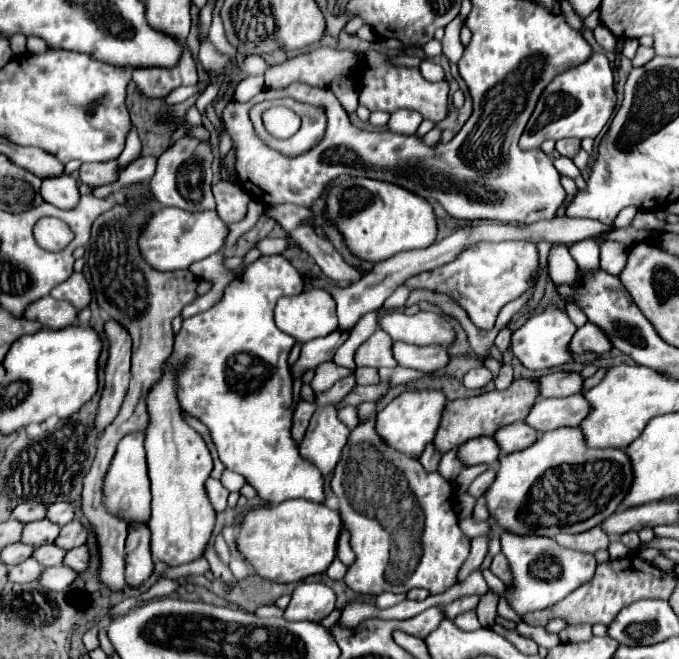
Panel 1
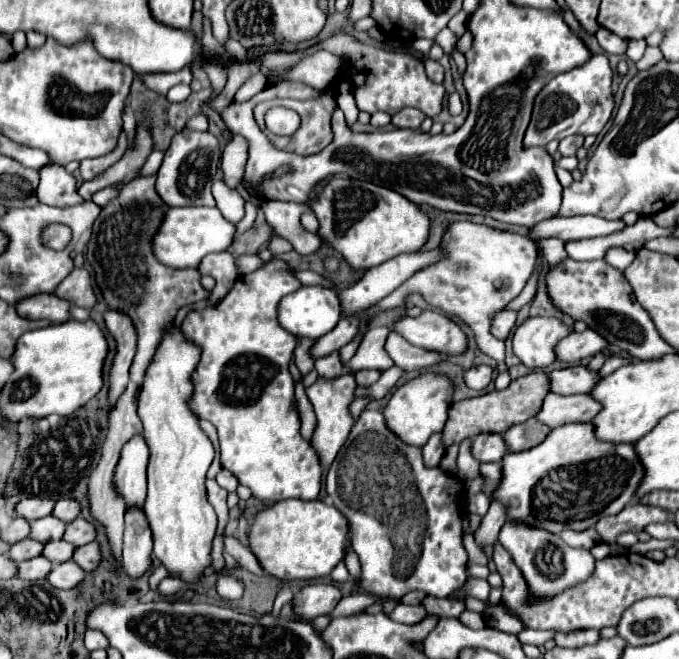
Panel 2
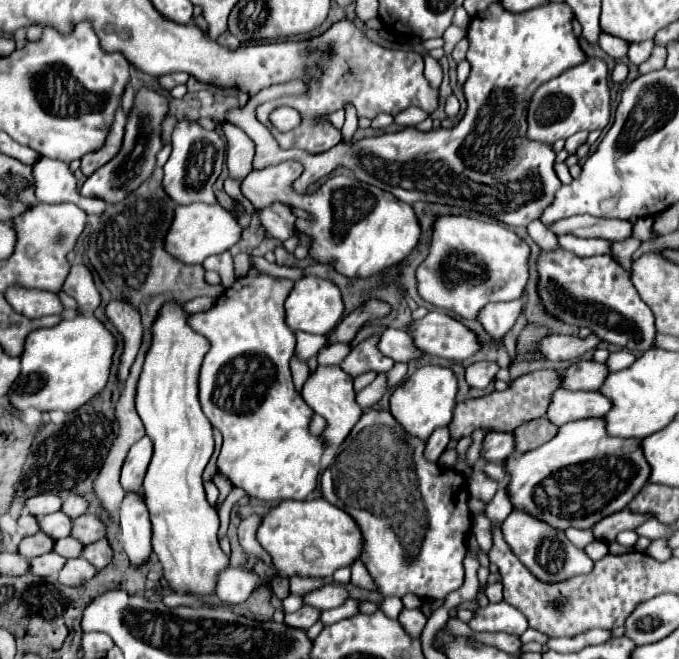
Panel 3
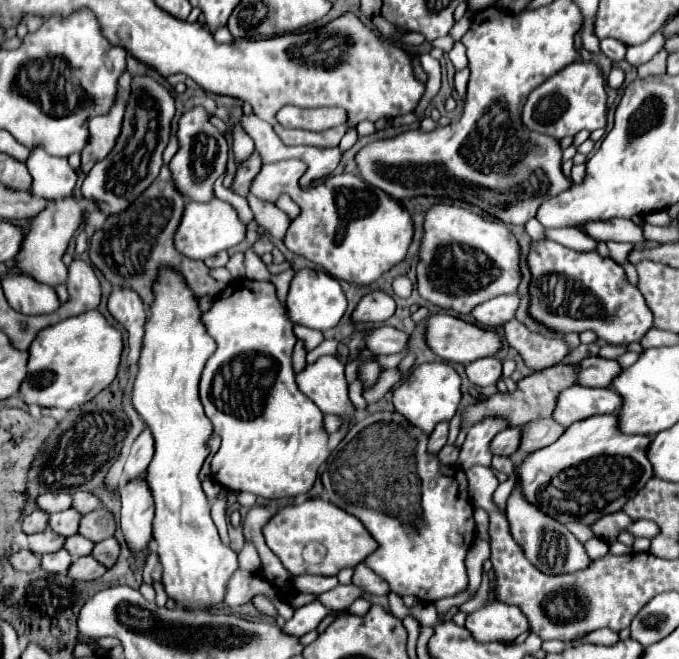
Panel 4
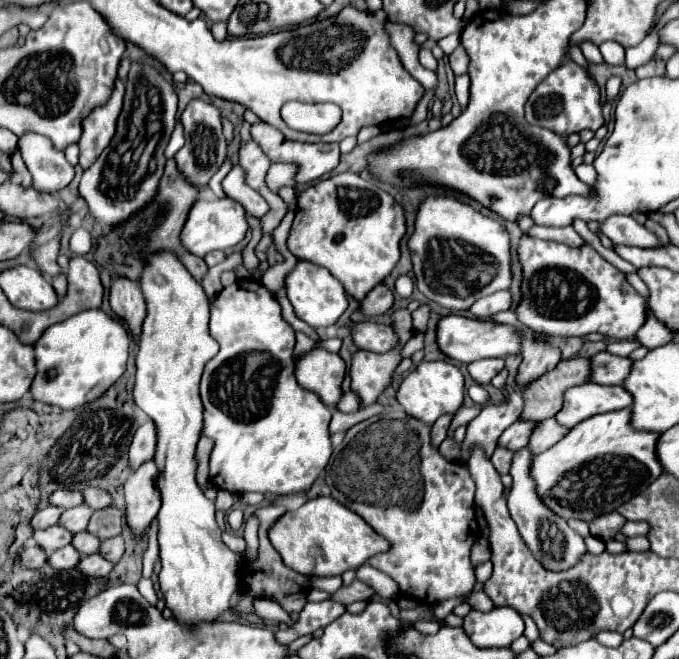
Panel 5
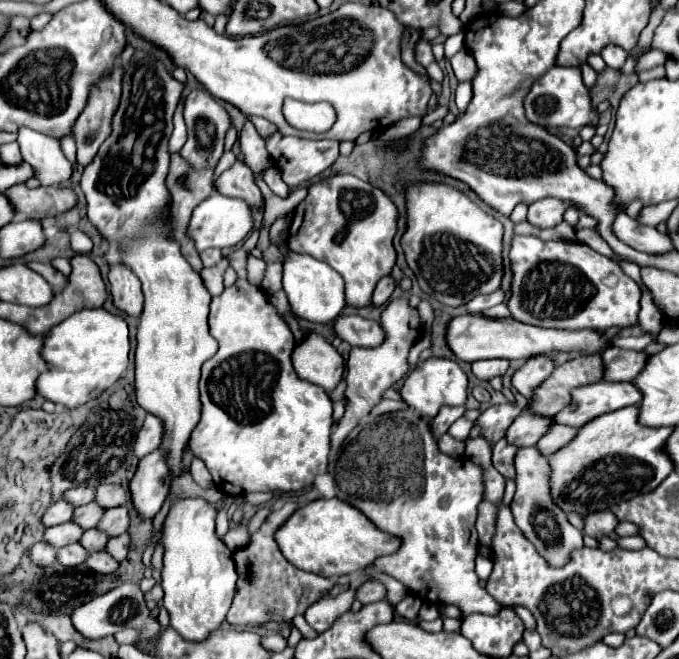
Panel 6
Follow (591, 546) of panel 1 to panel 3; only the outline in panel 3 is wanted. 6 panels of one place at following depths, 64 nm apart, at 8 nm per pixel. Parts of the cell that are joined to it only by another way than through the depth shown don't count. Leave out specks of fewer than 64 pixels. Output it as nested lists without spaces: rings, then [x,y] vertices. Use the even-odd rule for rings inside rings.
[[[568,528],[566,536],[572,538],[572,542],[576,542],[578,548],[586,548],[594,540],[592,530],[580,530],[580,528]]]

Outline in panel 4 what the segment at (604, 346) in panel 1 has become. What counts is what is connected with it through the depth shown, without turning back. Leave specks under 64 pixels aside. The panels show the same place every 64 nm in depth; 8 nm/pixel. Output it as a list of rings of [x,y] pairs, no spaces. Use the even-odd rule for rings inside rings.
[[[516,318],[504,324],[504,332],[506,332],[508,344],[520,352],[524,364],[532,372],[556,366],[568,354],[568,346],[564,340],[544,338],[538,332],[528,330]]]

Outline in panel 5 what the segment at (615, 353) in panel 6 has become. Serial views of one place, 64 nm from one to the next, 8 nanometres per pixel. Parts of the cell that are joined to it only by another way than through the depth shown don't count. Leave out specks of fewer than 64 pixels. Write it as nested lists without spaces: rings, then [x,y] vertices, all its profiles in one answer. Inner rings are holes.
[[[600,352],[592,358],[592,382],[598,384],[622,384],[630,370],[632,360],[628,356],[614,356],[610,352]]]

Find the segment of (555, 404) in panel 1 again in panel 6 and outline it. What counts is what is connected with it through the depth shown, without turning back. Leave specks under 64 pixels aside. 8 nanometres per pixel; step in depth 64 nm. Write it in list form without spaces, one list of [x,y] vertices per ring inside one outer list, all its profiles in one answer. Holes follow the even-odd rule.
[[[600,382],[572,392],[572,404],[556,414],[556,422],[582,428],[586,422],[632,404],[640,404],[642,392],[632,382]]]

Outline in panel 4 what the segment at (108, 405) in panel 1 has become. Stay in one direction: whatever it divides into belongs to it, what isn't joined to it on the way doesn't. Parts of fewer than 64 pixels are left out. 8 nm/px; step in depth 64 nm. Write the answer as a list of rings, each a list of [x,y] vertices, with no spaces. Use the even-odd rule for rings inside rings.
[[[116,286],[108,298],[108,310],[128,330],[128,364],[134,366],[142,348],[144,324],[148,318],[146,306],[132,288]]]

